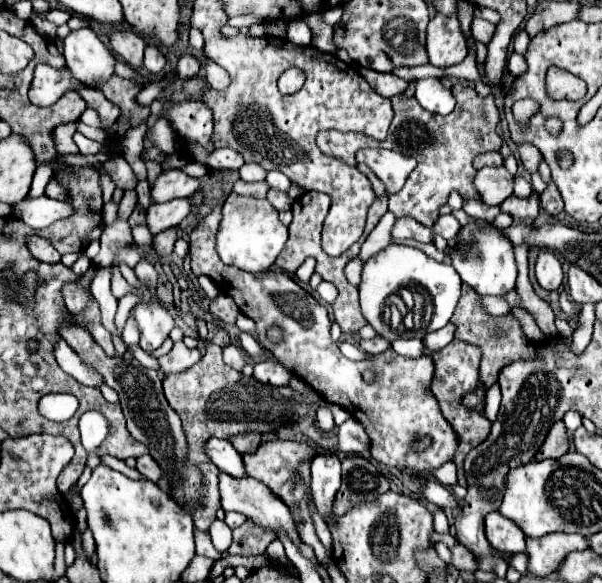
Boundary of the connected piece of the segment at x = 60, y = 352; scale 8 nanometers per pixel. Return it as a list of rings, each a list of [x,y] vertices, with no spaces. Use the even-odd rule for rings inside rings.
[[[60,339],[60,343],[54,345],[54,357],[56,357],[58,365],[68,375],[72,375],[74,379],[78,379],[82,385],[88,385],[88,387],[100,387],[102,385],[102,381],[96,375],[96,371],[92,371],[88,365],[84,365],[82,359],[66,345],[64,339]]]

